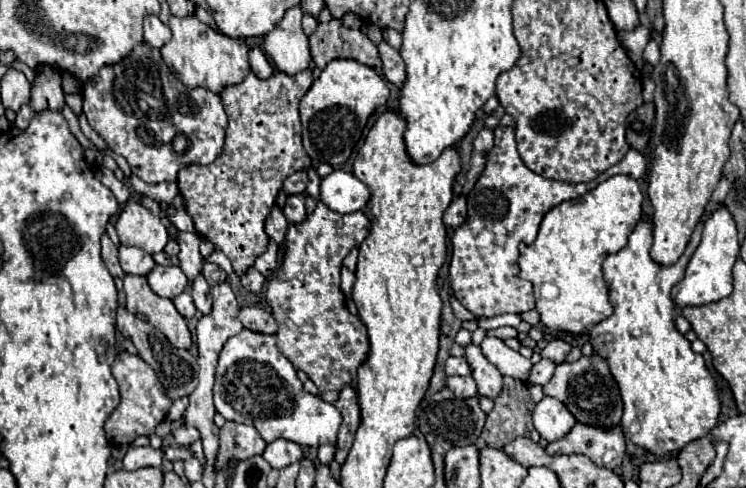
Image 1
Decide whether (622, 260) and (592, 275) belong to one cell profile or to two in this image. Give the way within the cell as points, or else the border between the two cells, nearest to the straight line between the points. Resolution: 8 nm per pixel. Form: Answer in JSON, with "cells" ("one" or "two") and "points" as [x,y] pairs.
{"cells":"two","points":[[608,290],[602,270],[603,261],[605,261],[607,255],[621,251],[623,247],[627,246],[628,242]]}

